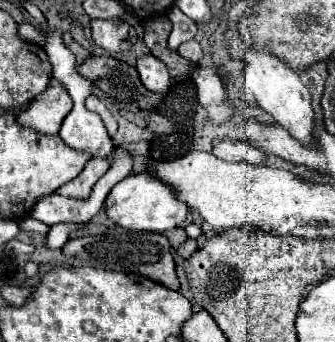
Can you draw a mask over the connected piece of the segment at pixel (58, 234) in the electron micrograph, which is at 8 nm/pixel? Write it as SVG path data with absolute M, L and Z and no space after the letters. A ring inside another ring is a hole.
M57 224L57 226L51 226L49 234L47 234L47 240L43 242L47 248L63 248L63 244L69 240L69 234L75 230L75 228L81 228L85 224Z

